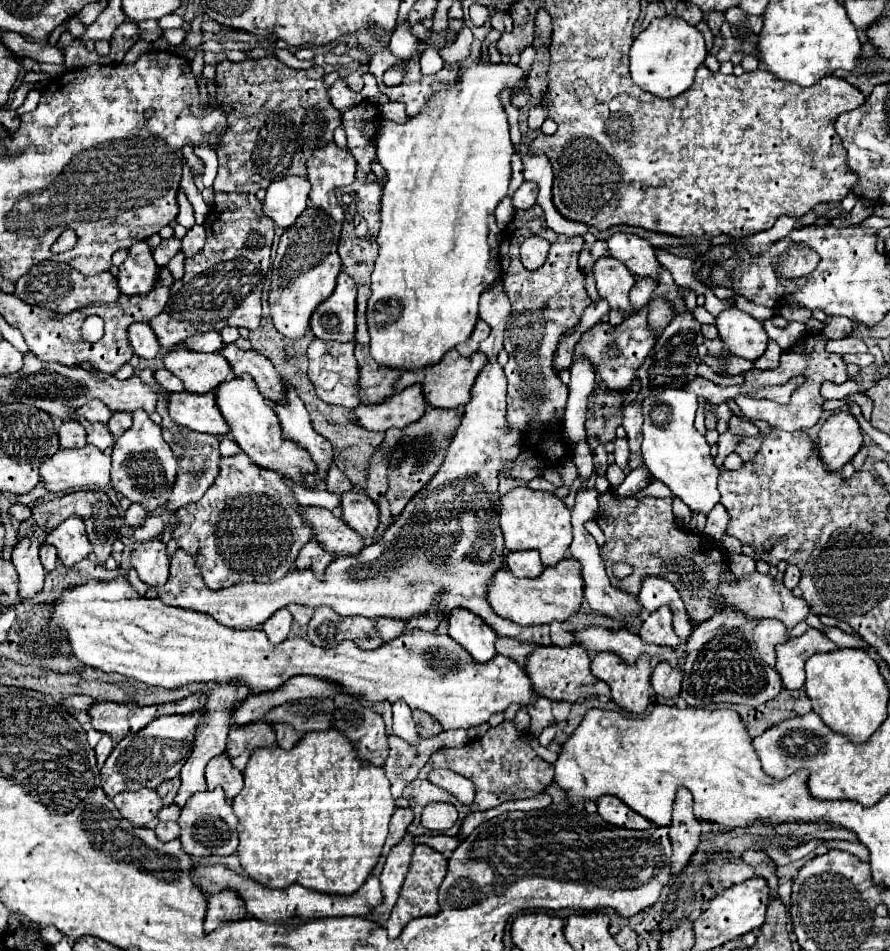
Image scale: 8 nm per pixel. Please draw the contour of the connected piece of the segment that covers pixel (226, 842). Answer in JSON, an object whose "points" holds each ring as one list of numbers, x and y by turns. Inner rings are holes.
{"points":[[222,789,202,791,202,793,196,793,194,797,190,797,186,807,180,813,178,825,182,829,180,831,180,841,182,841,182,847,188,855,206,857,206,855,232,855,232,853,236,853,236,847,238,847,238,833,236,833,238,819,236,819,236,815,232,811,232,805,228,803]]}

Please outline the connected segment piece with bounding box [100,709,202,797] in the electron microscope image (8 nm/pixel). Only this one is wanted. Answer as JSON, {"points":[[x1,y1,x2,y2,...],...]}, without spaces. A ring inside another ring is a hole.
{"points":[[202,709,190,715,158,717,152,723,148,723,142,731,124,737,120,743,116,743,114,751,110,753,100,771,104,793,108,797,114,797,116,793,138,791,142,787,156,789,164,779,178,777,182,765,190,757,188,751,194,745,196,729,200,723,202,723]]}

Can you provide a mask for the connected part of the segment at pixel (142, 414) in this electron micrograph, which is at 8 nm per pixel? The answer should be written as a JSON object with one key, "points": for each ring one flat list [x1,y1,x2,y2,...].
{"points":[[144,409,132,411,134,425,126,431,114,445,112,453,112,487,128,497,132,503,142,503,146,509,154,511,162,507,172,491,178,471,178,459,174,457,170,445,162,439,160,425,152,423]]}

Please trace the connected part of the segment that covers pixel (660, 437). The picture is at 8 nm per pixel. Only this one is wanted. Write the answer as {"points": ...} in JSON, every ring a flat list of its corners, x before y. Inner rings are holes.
{"points":[[652,389,650,397,644,401,644,441,642,457,644,465,650,469,652,477,662,481,674,497,680,497,692,513,708,515,720,501,718,475,710,445,702,433,694,427,694,413,698,409,698,399,686,389]]}

